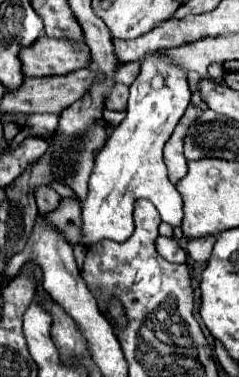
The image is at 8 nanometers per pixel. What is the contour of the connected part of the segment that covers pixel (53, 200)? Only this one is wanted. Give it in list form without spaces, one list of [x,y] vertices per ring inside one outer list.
[[[41,186],[41,188],[35,190],[35,200],[37,200],[39,212],[45,214],[45,212],[51,212],[51,210],[57,208],[57,204],[59,204],[59,194],[57,194],[55,190],[51,190],[51,188]]]

